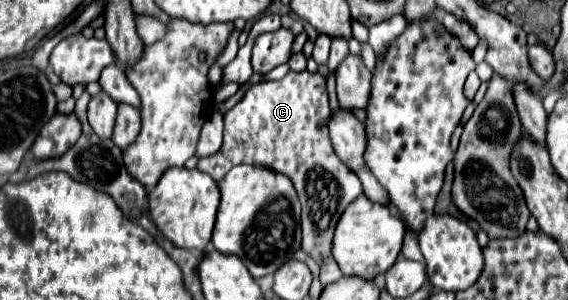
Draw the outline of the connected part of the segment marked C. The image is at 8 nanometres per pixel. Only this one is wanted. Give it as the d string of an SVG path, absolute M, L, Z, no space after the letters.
M289 72L283 80L277 82L259 82L247 88L245 96L223 116L225 128L223 128L223 146L207 156L201 158L197 164L197 170L209 174L215 182L221 182L225 174L239 164L251 164L251 166L265 166L273 168L275 172L281 172L291 178L299 202L303 206L301 212L301 226L303 226L303 246L301 250L309 254L317 264L323 264L325 258L331 256L333 246L333 230L337 226L337 220L345 212L345 208L351 204L351 200L359 198L363 194L361 182L357 176L335 156L327 132L327 120L331 116L327 90L325 90L325 78L319 72Z

